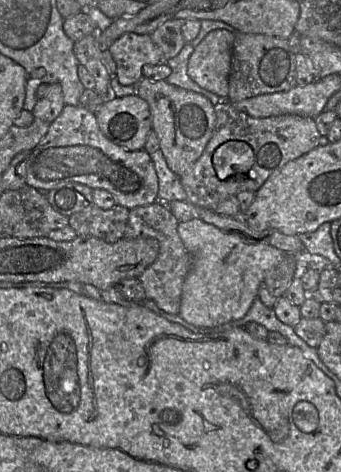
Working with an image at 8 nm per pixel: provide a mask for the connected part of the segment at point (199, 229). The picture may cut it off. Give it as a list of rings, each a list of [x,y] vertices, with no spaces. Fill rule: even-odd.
[[[201,219],[179,222],[177,231],[192,257],[192,266],[182,286],[179,316],[200,330],[207,330],[206,333],[219,333],[219,330],[242,319],[258,297],[258,289],[267,272],[275,267],[286,253],[269,244],[247,243],[238,235],[226,233]]]

